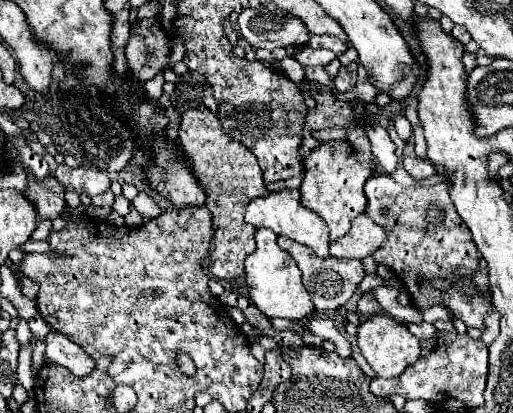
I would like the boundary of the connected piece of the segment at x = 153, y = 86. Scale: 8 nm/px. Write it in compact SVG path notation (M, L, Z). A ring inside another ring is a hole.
M159 71L153 79L149 79L149 81L145 81L145 93L147 93L147 97L151 97L151 99L159 99L161 97L161 93L163 93L163 83L165 83L165 79L163 79L163 73Z

